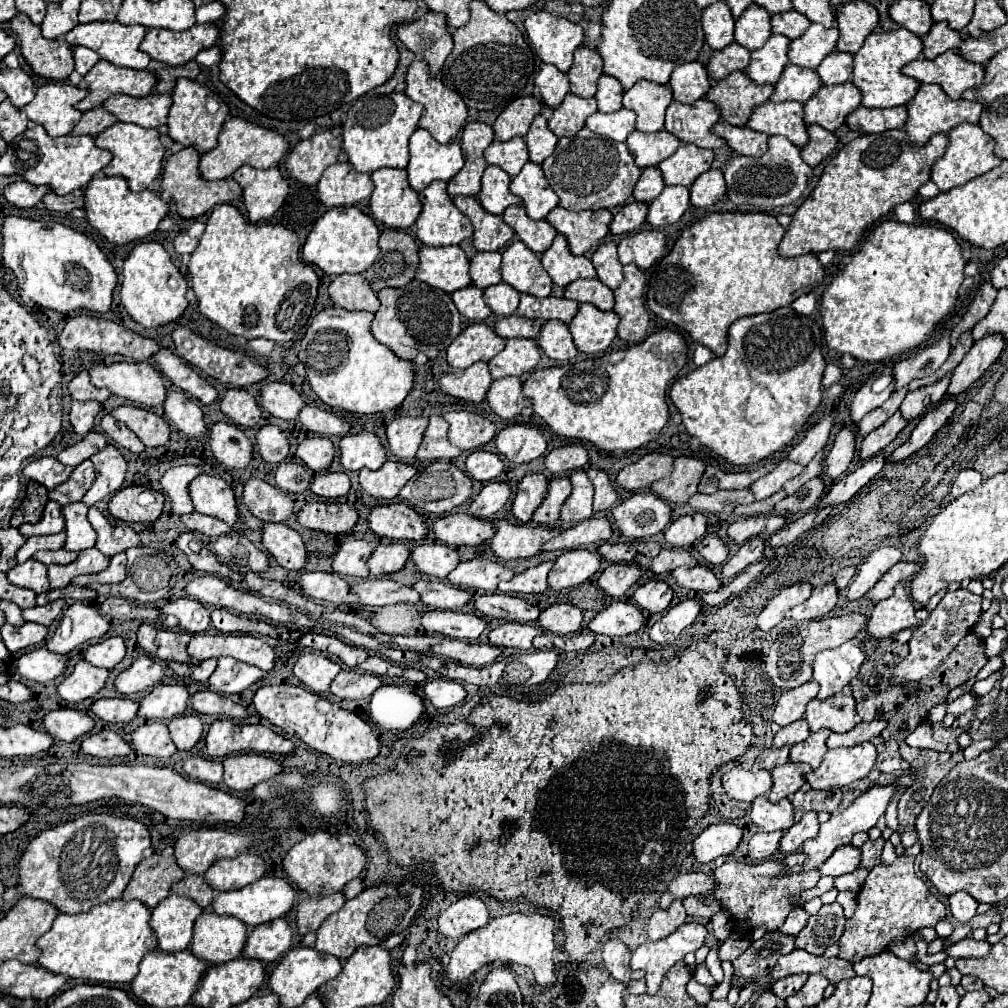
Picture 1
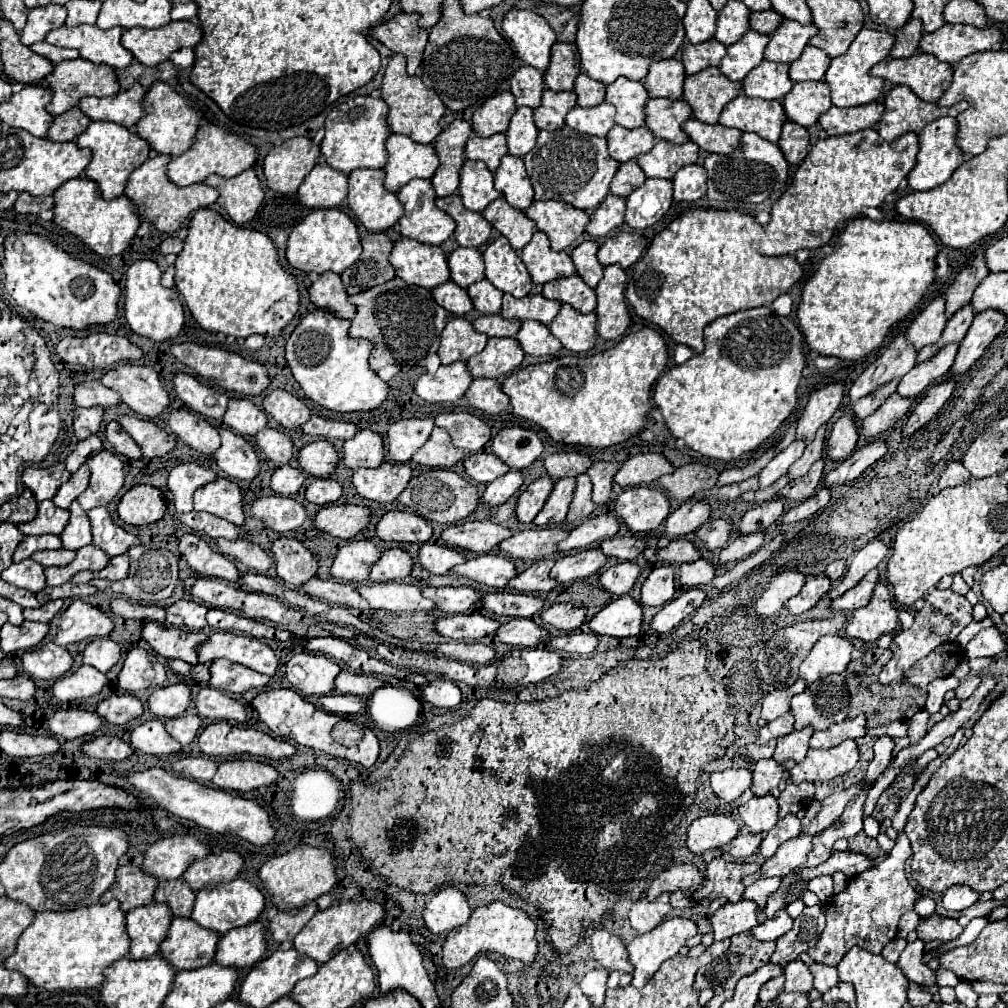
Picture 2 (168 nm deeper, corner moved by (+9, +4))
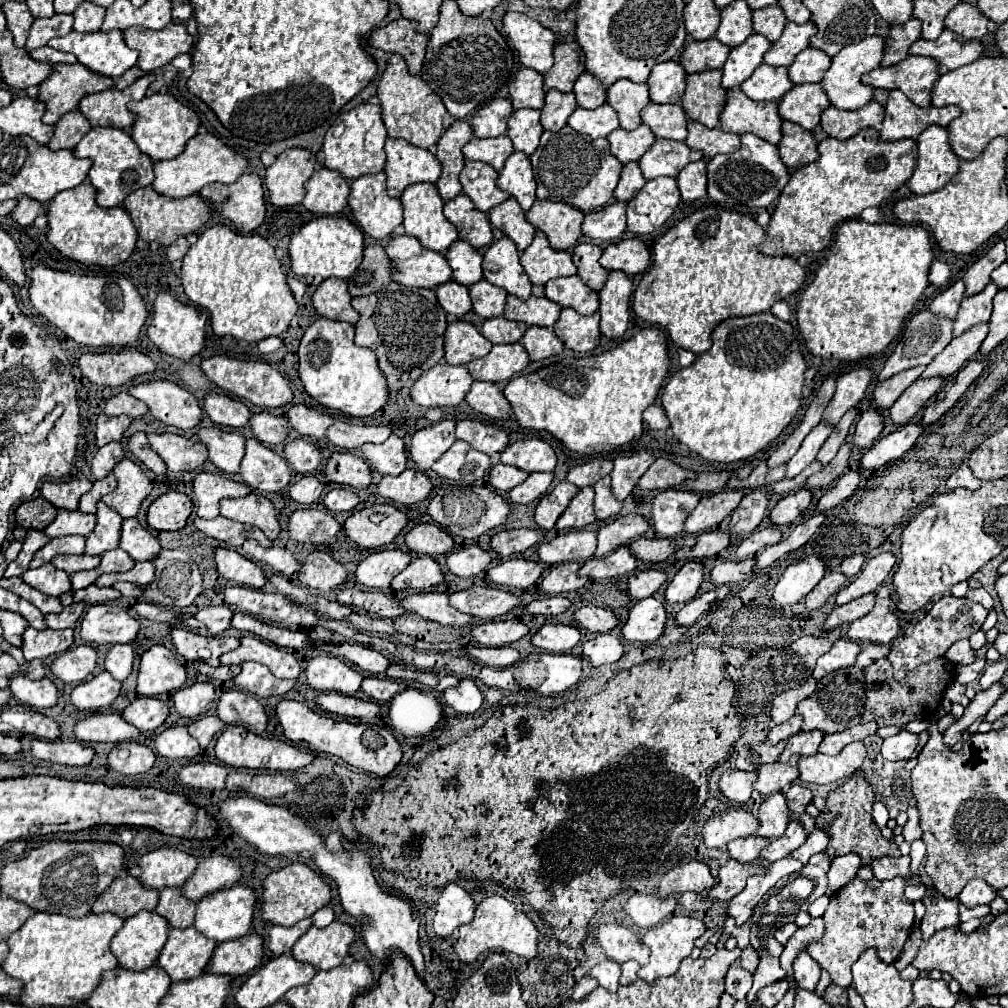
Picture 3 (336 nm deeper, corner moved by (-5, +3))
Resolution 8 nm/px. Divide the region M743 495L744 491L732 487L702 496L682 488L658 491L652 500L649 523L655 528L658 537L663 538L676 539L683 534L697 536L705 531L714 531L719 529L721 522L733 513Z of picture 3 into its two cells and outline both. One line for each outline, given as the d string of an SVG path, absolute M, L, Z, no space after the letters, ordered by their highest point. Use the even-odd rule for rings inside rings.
M732 487L702 495L697 507L684 521L684 534L697 536L705 531L719 529L721 522L737 508L743 495L744 491Z
M682 488L658 491L652 500L649 523L658 537L678 538L684 534L684 521L701 500L699 494Z

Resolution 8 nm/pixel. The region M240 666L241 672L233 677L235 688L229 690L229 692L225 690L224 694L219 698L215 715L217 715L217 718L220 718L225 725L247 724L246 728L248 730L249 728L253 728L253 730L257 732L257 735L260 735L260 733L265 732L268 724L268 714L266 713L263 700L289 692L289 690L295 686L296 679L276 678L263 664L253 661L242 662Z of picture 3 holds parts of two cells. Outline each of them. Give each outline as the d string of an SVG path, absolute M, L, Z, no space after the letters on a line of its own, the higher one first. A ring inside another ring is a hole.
M246 661L240 666L241 672L233 677L234 687L260 700L285 694L295 686L296 679L276 678L263 664Z
M234 688L227 692L225 690L219 702L217 702L217 718L220 718L225 725L247 724L247 729L253 728L257 735L265 732L268 724L268 714L265 710L263 700Z

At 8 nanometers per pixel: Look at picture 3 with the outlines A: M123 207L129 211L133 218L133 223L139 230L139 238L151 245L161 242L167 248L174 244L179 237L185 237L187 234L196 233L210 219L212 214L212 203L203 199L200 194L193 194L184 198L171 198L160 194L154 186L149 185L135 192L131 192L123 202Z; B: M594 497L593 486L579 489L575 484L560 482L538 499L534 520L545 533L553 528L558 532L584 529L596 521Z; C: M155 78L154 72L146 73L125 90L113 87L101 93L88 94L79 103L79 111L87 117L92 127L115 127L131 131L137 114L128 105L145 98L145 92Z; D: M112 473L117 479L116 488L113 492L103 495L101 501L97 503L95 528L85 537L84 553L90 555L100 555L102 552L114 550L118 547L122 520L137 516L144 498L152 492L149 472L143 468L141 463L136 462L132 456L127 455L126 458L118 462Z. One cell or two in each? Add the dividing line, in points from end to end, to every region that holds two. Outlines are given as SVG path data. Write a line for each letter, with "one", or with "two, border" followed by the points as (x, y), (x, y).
A: one
B: two, border (579, 489), (558, 516), (554, 527)
C: one
D: two, border (101, 501), (116, 511), (123, 519)

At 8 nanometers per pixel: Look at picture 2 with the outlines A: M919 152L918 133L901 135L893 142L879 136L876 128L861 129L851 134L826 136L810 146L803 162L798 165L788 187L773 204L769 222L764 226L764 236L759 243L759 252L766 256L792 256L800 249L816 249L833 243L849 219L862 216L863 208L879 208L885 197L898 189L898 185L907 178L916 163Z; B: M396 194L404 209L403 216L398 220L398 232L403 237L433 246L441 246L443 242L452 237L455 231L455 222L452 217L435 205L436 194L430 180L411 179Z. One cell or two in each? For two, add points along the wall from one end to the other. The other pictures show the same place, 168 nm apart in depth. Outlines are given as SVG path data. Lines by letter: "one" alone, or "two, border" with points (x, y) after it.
A: one
B: one

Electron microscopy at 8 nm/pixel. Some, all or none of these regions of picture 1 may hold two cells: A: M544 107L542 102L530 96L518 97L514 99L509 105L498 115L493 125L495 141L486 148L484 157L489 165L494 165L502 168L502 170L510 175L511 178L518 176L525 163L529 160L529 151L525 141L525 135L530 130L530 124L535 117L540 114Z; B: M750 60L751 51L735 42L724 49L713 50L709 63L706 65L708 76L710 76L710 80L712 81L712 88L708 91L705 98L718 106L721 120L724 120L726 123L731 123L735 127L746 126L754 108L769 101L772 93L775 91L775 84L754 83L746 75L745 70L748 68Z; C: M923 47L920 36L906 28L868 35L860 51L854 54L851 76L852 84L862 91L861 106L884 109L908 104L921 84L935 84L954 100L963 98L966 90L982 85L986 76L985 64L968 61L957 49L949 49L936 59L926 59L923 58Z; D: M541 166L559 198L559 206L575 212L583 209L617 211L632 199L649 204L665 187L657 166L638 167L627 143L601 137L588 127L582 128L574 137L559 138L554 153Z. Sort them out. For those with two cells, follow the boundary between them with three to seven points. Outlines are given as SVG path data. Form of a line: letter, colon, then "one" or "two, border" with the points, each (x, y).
A: two, border (524, 138), (514, 136), (505, 141), (495, 140)
B: two, border (744, 72), (735, 70), (726, 78), (712, 81)
C: two, border (922, 58), (912, 60), (901, 70), (920, 84)
D: two, border (642, 169), (638, 175), (638, 180), (633, 186), (633, 198)

